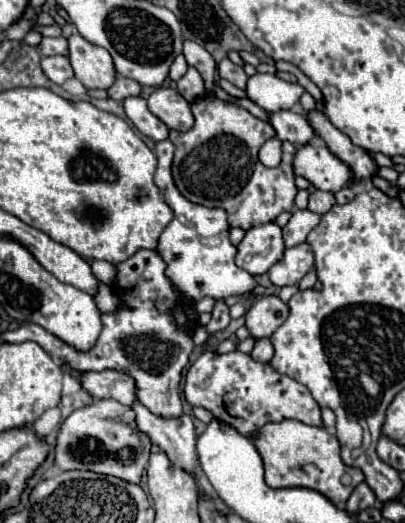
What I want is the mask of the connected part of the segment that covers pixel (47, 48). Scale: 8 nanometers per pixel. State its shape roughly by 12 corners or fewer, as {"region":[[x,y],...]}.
{"region":[[42,38],[44,56],[66,54],[66,38]]}

